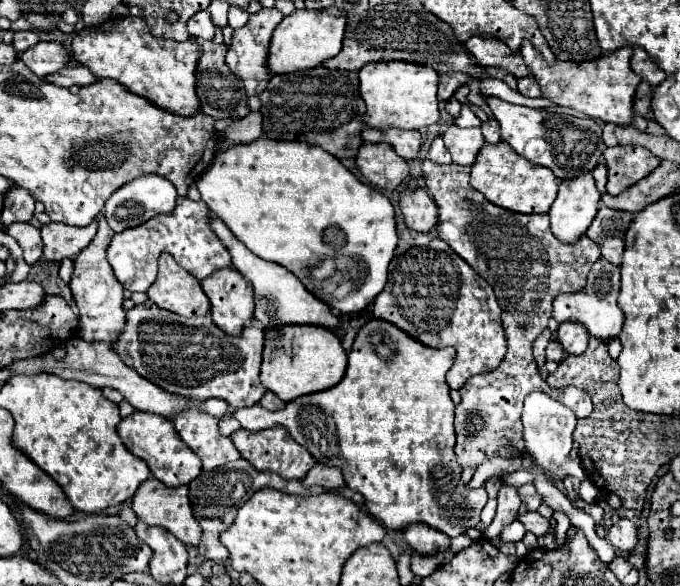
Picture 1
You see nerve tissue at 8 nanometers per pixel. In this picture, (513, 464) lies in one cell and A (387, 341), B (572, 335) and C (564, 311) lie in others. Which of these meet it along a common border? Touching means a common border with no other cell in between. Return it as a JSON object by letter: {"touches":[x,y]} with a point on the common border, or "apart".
{"A":{"touches":[474,487]},"B":"apart","C":"apart"}

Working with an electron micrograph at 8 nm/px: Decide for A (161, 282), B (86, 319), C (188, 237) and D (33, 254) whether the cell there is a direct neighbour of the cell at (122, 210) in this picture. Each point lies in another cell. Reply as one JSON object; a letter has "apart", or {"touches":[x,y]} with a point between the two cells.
{"A":"apart","B":{"touches":[108,224]},"C":{"touches":[150,218]},"D":"apart"}

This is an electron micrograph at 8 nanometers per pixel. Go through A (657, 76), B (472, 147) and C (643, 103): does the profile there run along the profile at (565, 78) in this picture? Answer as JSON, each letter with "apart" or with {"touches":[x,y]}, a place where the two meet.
{"A":{"touches":[631,67]},"B":"apart","C":{"touches":[634,98]}}

